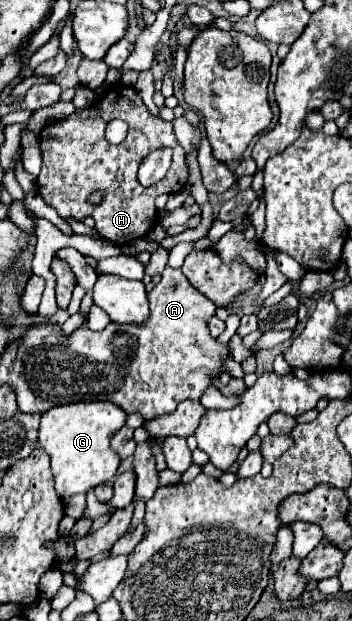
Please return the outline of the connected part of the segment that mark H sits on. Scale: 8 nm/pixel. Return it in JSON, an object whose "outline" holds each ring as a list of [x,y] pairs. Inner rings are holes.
{"outline":[[[115,83],[103,91],[95,105],[71,113],[65,119],[49,123],[39,133],[43,167],[37,177],[37,189],[43,201],[63,217],[63,219],[83,219],[93,215],[95,221],[101,225],[97,231],[103,239],[113,241],[117,245],[129,245],[131,241],[143,237],[155,227],[157,209],[155,199],[163,193],[177,193],[185,187],[187,181],[187,165],[185,165],[185,151],[175,141],[173,125],[149,113],[145,103],[141,101],[139,93],[133,87]],[[123,119],[129,125],[127,139],[119,145],[111,145],[103,131],[109,121]],[[171,147],[173,149],[173,163],[169,173],[151,187],[141,187],[137,183],[137,167],[139,161],[153,149]],[[107,165],[107,167],[105,167]],[[93,191],[101,191],[103,199],[101,205],[89,203],[89,195]],[[99,211],[99,215],[97,215]]]}

